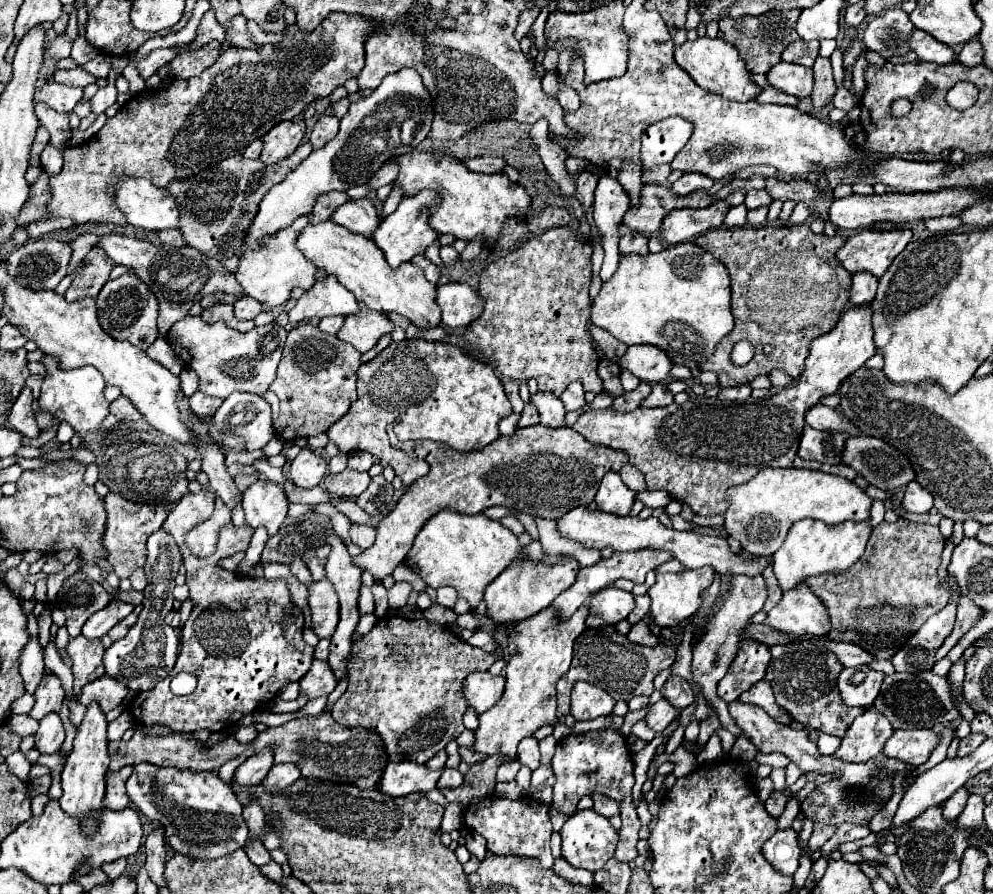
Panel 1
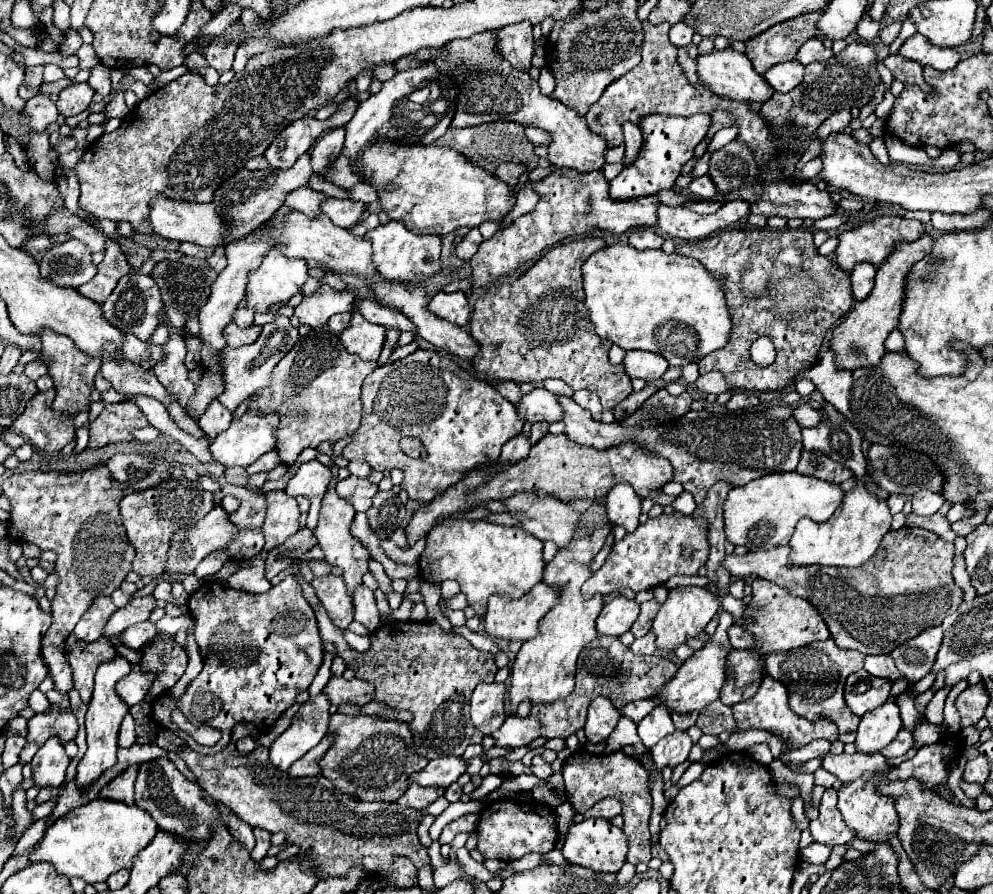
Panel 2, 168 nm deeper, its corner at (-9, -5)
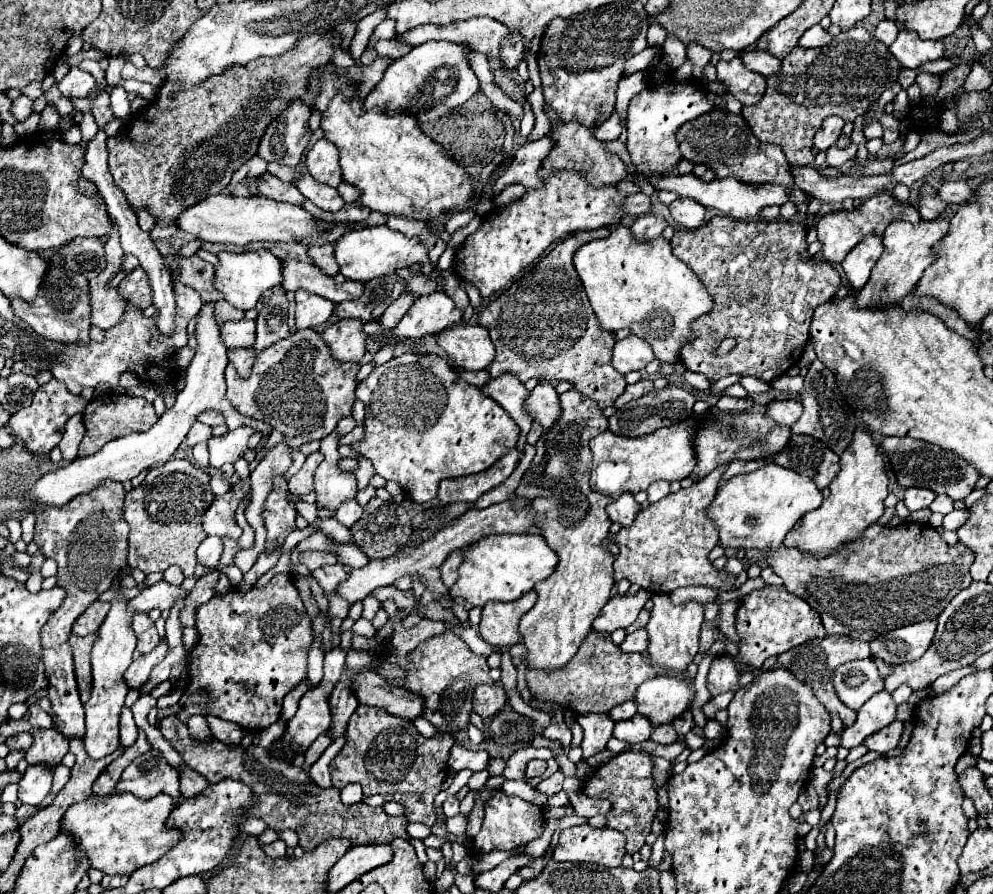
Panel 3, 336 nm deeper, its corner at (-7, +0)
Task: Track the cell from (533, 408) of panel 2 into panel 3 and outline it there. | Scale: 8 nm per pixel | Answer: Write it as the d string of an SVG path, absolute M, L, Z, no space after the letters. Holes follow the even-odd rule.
M500 375L492 379L486 387L482 387L482 391L490 395L494 401L498 401L498 405L504 407L510 413L510 417L518 423L518 427L522 429L522 435L516 447L522 451L526 443L526 433L530 431L530 425L534 421L534 417L524 409L524 401L530 391L522 383L518 383L518 379L512 375Z

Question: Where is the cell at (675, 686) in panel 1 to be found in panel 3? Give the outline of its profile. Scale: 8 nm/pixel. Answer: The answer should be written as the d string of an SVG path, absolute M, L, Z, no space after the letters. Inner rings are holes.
M684 711L678 719L674 719L674 721L672 721L672 725L674 725L674 729L676 729L676 733L678 733L678 735L686 735L686 733L694 727L692 713L690 713L690 711Z

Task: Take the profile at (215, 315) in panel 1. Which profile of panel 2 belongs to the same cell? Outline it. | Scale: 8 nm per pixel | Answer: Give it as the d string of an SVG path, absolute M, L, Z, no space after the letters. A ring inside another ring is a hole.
M230 322L230 324L224 328L224 338L226 338L228 346L238 348L238 346L244 346L244 344L252 344L252 342L256 342L256 338L260 336L260 332L262 332L260 326L238 328L234 322Z

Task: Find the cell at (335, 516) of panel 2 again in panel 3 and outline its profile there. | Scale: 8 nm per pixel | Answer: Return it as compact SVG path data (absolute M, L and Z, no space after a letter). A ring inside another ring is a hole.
M336 431L322 439L320 453L324 455L324 461L316 469L316 505L318 509L330 509L336 511L342 503L354 499L356 495L356 477L354 473L344 473L338 469L338 435Z

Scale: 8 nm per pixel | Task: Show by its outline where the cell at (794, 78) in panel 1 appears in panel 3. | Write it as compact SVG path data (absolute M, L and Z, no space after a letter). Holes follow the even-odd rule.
M750 51L750 53L740 53L744 65L750 69L750 71L756 71L764 77L772 77L776 75L780 69L782 69L782 61L768 55L768 53L762 53L762 51Z

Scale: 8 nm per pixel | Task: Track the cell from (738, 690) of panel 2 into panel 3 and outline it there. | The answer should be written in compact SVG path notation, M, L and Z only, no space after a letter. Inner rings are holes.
M720 655L712 661L710 673L708 673L708 691L712 695L720 695L726 691L738 691L740 671L734 663L732 655Z

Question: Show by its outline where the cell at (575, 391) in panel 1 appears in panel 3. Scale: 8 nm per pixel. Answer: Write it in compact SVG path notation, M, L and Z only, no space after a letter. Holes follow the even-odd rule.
M566 391L560 395L562 403L562 423L548 431L546 435L546 455L548 467L546 477L558 479L558 485L552 487L554 497L534 499L534 509L538 515L548 515L542 523L542 535L552 551L558 555L556 571L540 581L534 589L538 593L536 605L520 619L522 643L526 645L526 669L538 669L554 673L564 667L584 637L592 629L592 621L600 615L602 607L610 599L612 579L612 553L602 549L602 541L608 537L612 521L608 519L606 505L612 501L608 495L590 491L588 473L590 473L590 449L588 441L608 429L608 421L602 415L598 403L578 391Z

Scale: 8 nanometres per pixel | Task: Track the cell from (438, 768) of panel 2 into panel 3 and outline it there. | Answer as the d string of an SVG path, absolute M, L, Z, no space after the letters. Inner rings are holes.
M454 745L450 749L450 757L448 757L448 769L452 771L462 771L462 769L472 769L472 771L482 771L488 765L488 751L482 749L466 749L462 745Z

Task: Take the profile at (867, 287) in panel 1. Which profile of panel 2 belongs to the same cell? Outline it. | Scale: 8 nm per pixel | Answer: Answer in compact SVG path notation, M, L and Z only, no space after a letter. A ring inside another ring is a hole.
M856 264L856 268L852 268L850 282L852 282L852 294L856 300L864 300L872 292L874 276L876 276L876 266L872 264Z

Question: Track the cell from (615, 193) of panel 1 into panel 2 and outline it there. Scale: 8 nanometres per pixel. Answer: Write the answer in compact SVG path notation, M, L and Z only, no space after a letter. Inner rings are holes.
M652 114L640 118L640 130L642 130L642 148L640 156L628 168L622 168L622 172L610 182L610 196L614 200L628 200L636 196L650 196L660 190L670 190L676 182L676 178L682 172L682 166L692 158L694 148L704 140L706 132L710 128L710 116L708 114L694 114L694 116L664 116L664 114Z

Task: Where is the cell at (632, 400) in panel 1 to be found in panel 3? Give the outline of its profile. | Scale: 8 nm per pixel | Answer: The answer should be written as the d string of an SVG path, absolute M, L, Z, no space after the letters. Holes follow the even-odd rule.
M640 379L638 383L634 383L634 385L628 385L628 387L626 387L626 391L616 399L614 407L622 407L622 405L626 405L628 401L632 401L632 399L638 399L638 397L646 395L646 393L648 393L648 391L652 391L652 389L654 389L654 385L652 385L652 381L650 381L650 379Z

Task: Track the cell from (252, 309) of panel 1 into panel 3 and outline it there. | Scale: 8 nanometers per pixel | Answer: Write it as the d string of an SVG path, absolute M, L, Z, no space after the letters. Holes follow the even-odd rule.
M218 301L216 307L214 307L214 311L216 311L220 323L226 323L226 321L242 321L244 319L244 311L232 307L228 301Z

